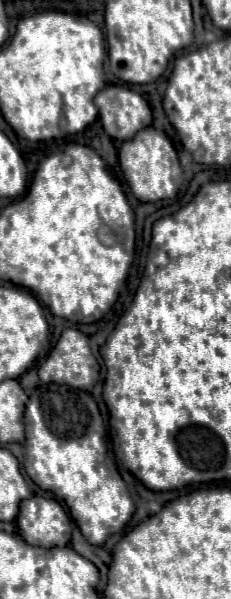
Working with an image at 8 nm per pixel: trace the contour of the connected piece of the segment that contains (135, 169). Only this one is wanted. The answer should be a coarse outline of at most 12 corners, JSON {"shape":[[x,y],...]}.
{"shape":[[144,128],[118,152],[142,202],[174,198],[181,165],[170,138]]}

